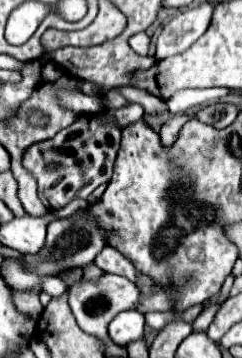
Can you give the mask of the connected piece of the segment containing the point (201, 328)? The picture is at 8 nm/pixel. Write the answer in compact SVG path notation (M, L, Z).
M211 306L211 308L203 310L203 312L197 316L197 320L193 322L193 330L195 330L195 332L205 332L205 330L209 328L209 324L211 324L217 308L219 308L219 306Z

